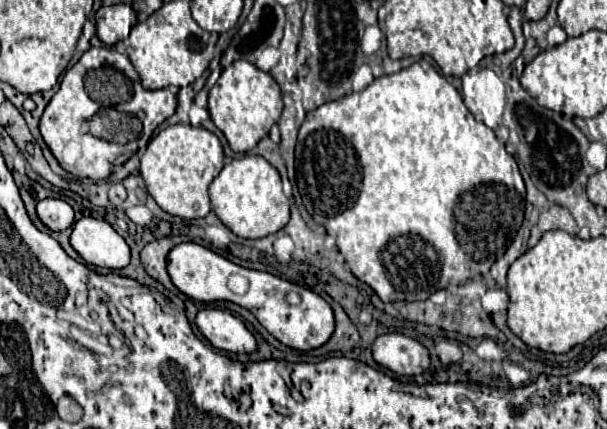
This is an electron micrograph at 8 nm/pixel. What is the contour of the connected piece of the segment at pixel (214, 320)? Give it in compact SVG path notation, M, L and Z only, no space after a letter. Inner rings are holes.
M219 308L201 309L195 317L201 335L215 347L227 353L255 353L257 339L245 323L230 311Z

